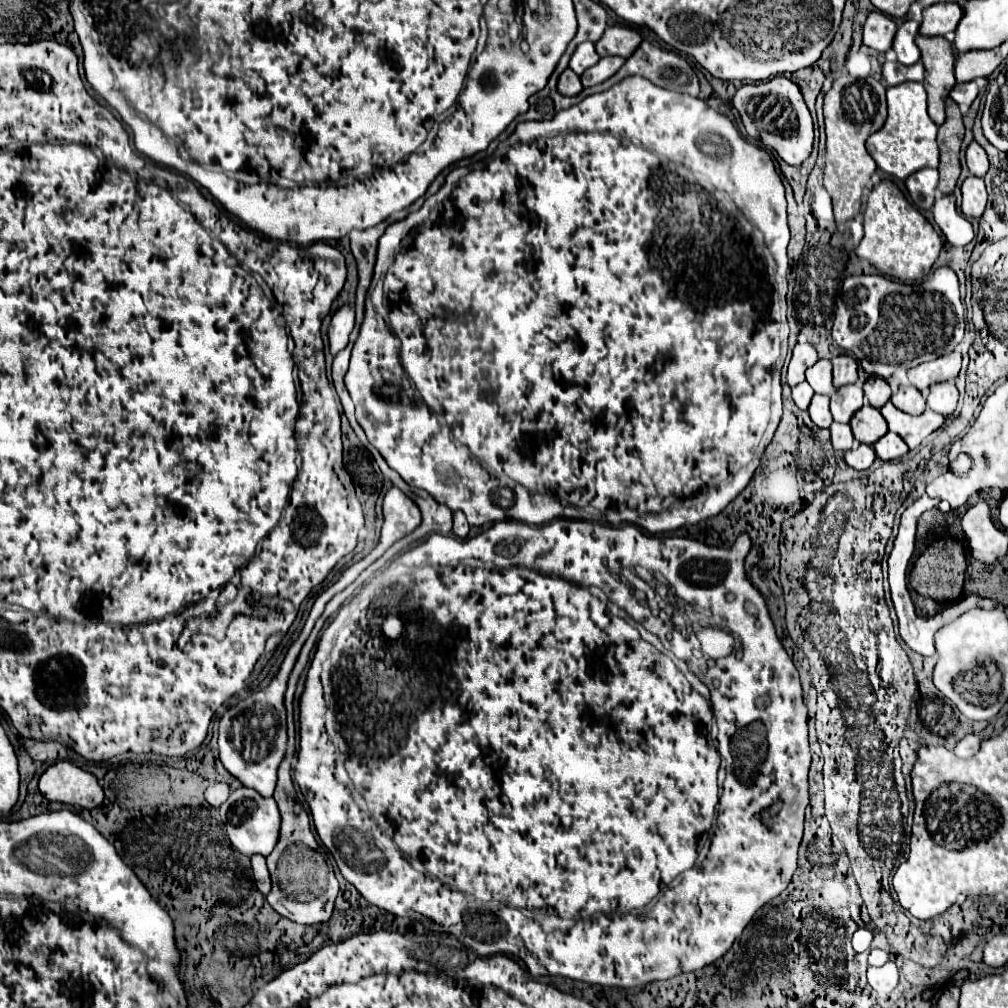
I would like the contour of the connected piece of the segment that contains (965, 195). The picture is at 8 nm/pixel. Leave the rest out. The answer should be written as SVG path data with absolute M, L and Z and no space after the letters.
M968 177L962 183L962 213L968 219L980 219L986 207L986 187L984 179Z

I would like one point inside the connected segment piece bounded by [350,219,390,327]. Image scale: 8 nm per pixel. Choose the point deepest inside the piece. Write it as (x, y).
(363, 243)

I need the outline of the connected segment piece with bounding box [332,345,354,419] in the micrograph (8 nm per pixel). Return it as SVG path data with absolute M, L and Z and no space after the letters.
M350 345L342 353L338 353L334 357L334 363L332 363L332 381L334 381L334 387L336 387L338 397L342 401L342 407L344 407L346 417L348 419L354 419L354 403L352 403L352 399L348 395L346 385L344 385L344 375L348 371L348 355L350 355Z

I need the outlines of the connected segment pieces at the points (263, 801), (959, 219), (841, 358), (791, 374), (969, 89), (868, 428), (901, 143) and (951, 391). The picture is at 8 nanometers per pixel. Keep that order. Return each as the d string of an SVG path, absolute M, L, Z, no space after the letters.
M240 787L230 793L230 797L218 807L220 819L224 823L224 831L232 843L234 849L238 849L244 855L270 855L274 845L278 843L278 833L280 833L280 813L278 805L272 797L262 797L258 791L250 787Z
M940 195L932 207L932 213L934 213L934 221L938 223L950 245L968 245L972 241L974 237L972 225L956 209L954 195Z
M848 353L838 355L832 359L832 365L834 365L834 385L836 387L858 381L858 363L854 361L852 355Z
M804 335L798 337L798 343L792 351L792 359L790 359L790 365L788 365L788 385L790 387L796 387L798 383L804 381L804 373L808 367L812 367L814 363L818 361L818 353L816 349L808 343L808 339Z
M968 81L968 83L956 83L956 87L952 89L950 97L960 105L960 107L970 107L972 101L976 99L978 95L978 85L974 81Z
M868 403L862 409L858 409L858 413L850 419L850 427L852 427L854 437L866 445L874 445L888 431L888 425L886 425L880 409L876 409Z
M900 83L888 87L888 119L880 131L868 137L866 149L876 161L878 169L906 179L918 169L938 168L938 125L926 113L926 91L922 83Z
M946 381L942 385L932 385L928 395L928 407L944 417L950 417L956 411L958 403L958 389L954 381Z

